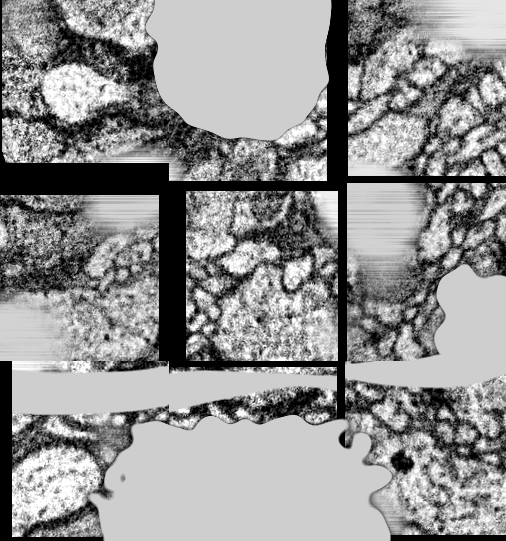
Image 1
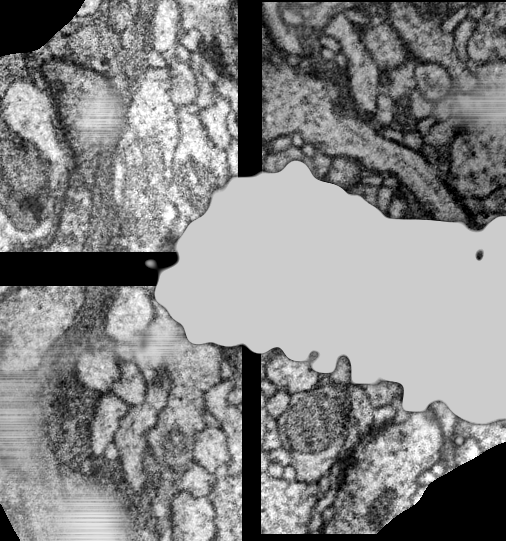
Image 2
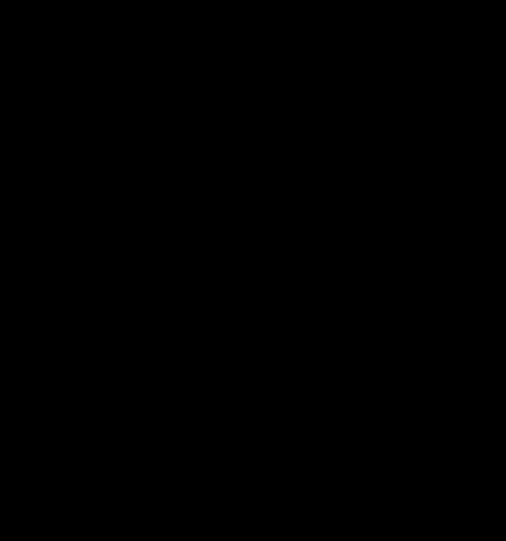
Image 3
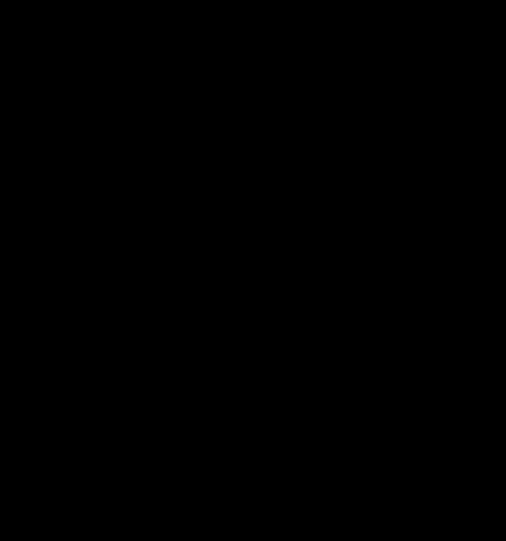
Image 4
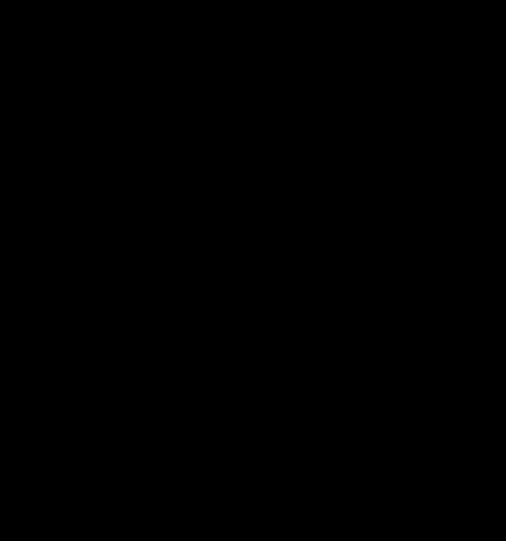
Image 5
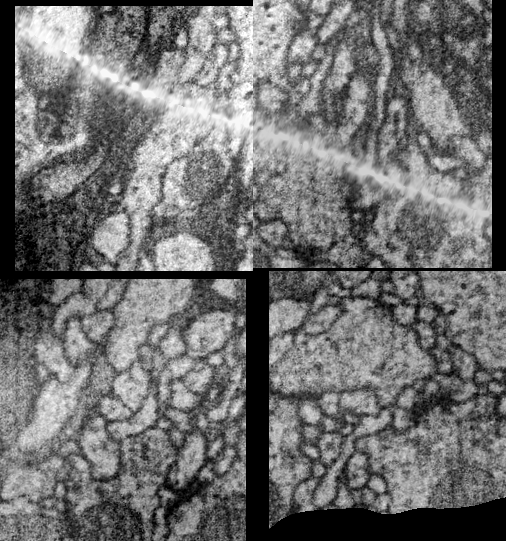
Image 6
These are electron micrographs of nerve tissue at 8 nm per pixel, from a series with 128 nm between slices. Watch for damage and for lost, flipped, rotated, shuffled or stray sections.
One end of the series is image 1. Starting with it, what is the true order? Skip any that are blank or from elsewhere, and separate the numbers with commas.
1, 6, 2

